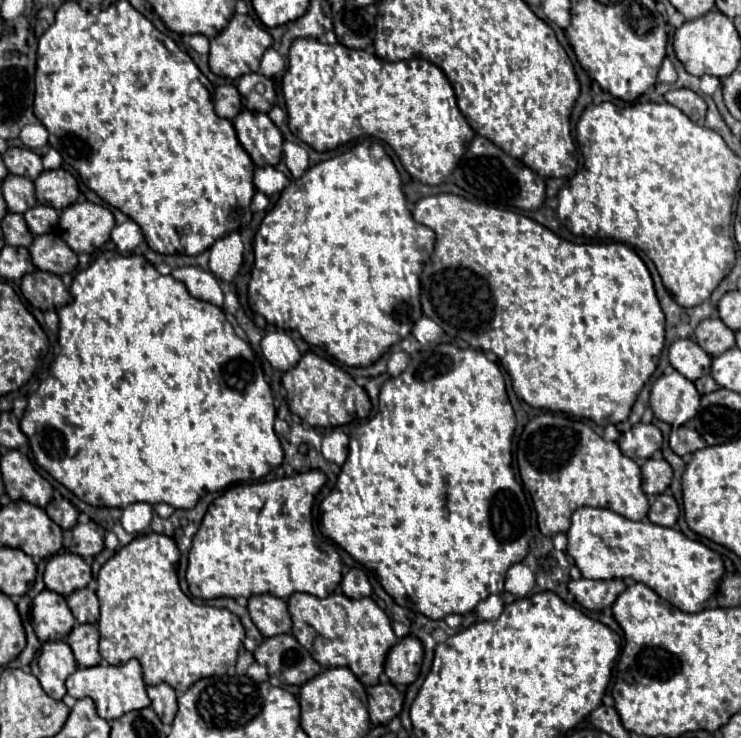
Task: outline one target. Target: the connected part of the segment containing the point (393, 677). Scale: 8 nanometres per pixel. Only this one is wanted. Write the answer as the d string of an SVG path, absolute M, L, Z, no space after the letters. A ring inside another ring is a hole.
M414 636L402 638L388 652L388 658L386 658L386 664L384 664L384 672L390 678L390 682L394 686L412 684L420 674L418 660L422 664L422 654L424 654L424 650L422 650L422 644L418 648L418 638L414 638ZM418 650L420 650L420 654L418 654Z

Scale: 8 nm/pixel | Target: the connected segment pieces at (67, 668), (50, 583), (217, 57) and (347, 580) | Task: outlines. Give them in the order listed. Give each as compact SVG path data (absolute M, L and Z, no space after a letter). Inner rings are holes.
M44 642L38 654L40 666L40 684L44 692L54 698L62 700L66 694L66 678L78 668L74 654L66 642Z
M56 554L44 570L46 588L60 596L68 596L74 590L84 588L90 580L90 566L76 554Z
M234 14L230 24L216 38L210 40L210 70L216 76L226 76L230 80L236 80L250 72L258 72L262 54L266 48L270 48L270 44L272 36L264 28L260 28L248 14Z
M350 568L342 578L342 592L348 598L366 598L372 594L372 586L360 568Z

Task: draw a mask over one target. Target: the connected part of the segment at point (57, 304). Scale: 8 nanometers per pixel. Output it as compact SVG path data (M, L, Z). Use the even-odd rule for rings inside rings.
M40 270L26 274L20 290L27 302L42 312L58 309L73 300L60 276Z

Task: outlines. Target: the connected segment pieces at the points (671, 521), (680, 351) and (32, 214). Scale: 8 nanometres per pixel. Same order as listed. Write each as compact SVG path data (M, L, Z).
M658 494L656 500L650 506L648 518L650 518L650 522L660 524L660 526L674 526L676 520L678 520L678 512L680 510L678 510L678 504L676 504L674 496Z
M690 338L676 340L668 350L670 364L688 380L698 380L700 376L710 374L712 358Z
M40 204L26 210L24 218L26 218L26 224L28 224L28 228L30 228L30 232L34 236L48 234L58 224L58 212L54 208L50 208L50 206L40 206Z

